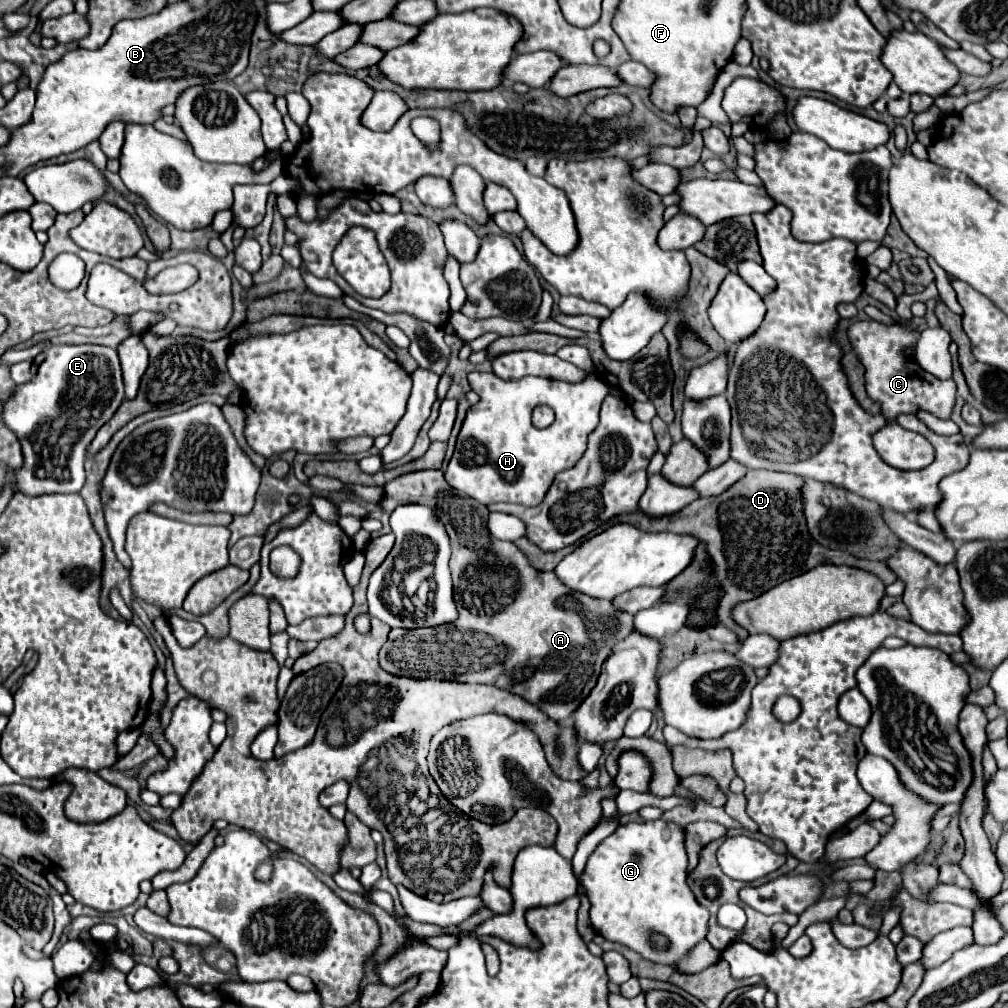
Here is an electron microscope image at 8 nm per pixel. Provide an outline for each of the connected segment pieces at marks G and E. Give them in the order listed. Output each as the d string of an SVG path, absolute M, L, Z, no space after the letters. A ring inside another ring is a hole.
M662 820L630 822L626 826L618 826L614 834L610 834L596 846L596 850L590 854L586 862L584 872L580 874L580 884L590 900L590 920L594 930L610 942L620 942L632 948L650 962L666 964L680 972L678 960L684 958L700 940L706 938L710 920L710 912L696 902L692 890L686 886L686 868L688 858L684 850L684 830L680 826L666 824ZM652 930L662 932L670 940L670 948L666 952L650 948L648 934Z
M48 346L36 360L34 360L34 378L30 382L18 384L10 398L4 402L2 408L2 424L10 428L22 446L22 466L12 470L10 482L14 494L24 496L40 496L40 494L66 494L66 492L80 492L84 486L84 456L88 444L94 440L96 432L112 418L116 408L124 400L124 386L122 386L122 372L120 360L116 350L106 346Z

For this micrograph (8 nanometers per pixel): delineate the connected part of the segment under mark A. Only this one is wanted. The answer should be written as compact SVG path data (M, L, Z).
M442 470L418 472L418 504L434 504L436 514L448 530L452 544L450 570L454 596L460 598L460 616L454 622L436 628L390 630L390 636L382 646L382 668L392 676L416 680L434 678L466 684L490 684L520 696L528 704L536 704L550 720L566 720L594 688L600 666L608 658L612 646L630 634L632 614L612 612L612 604L608 600L596 600L568 590L554 572L536 572L512 542L502 542L488 532L488 508L450 488Z

